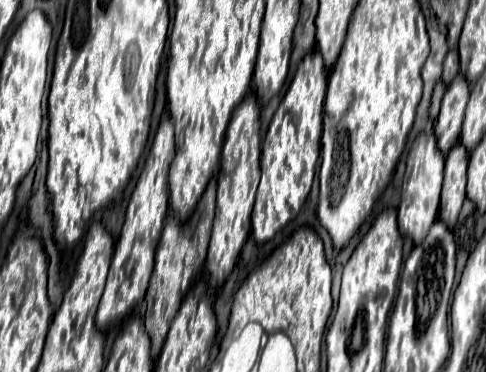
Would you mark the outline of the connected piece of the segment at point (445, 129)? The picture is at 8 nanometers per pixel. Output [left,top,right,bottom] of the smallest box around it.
[434,73,470,153]

